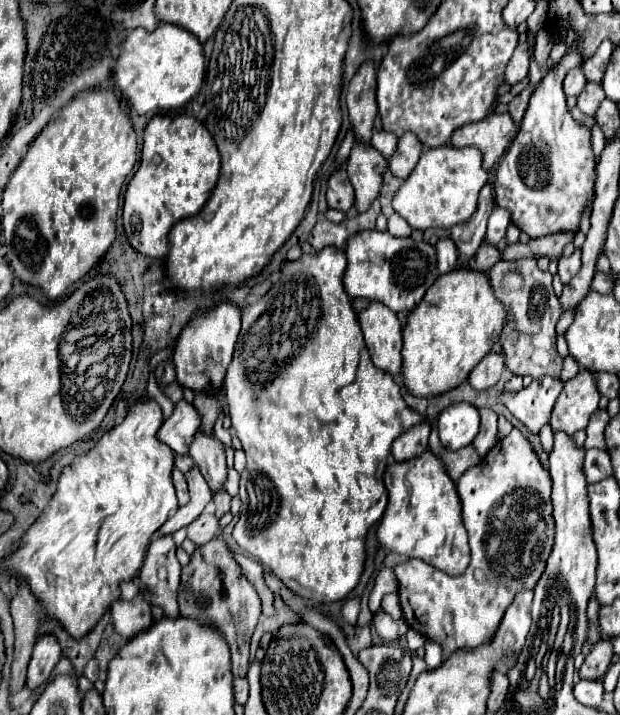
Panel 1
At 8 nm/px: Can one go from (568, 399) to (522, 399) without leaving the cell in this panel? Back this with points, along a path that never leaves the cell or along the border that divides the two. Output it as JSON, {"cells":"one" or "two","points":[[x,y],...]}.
{"cells":"two","points":[[549,423],[555,402],[557,401],[559,394],[561,394],[561,392],[563,391],[564,383]]}

